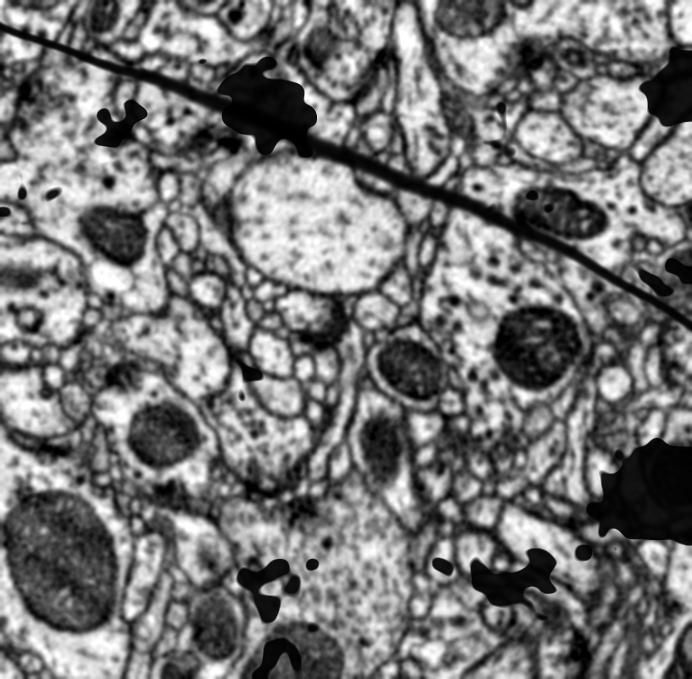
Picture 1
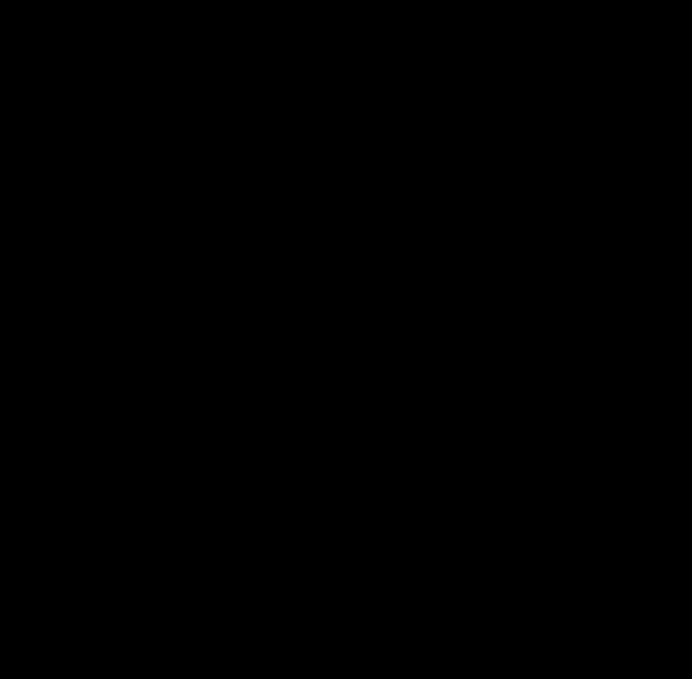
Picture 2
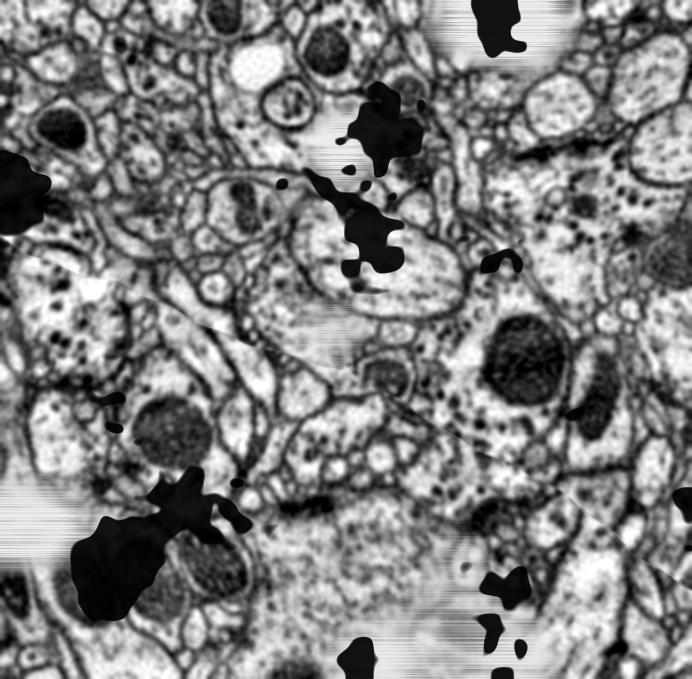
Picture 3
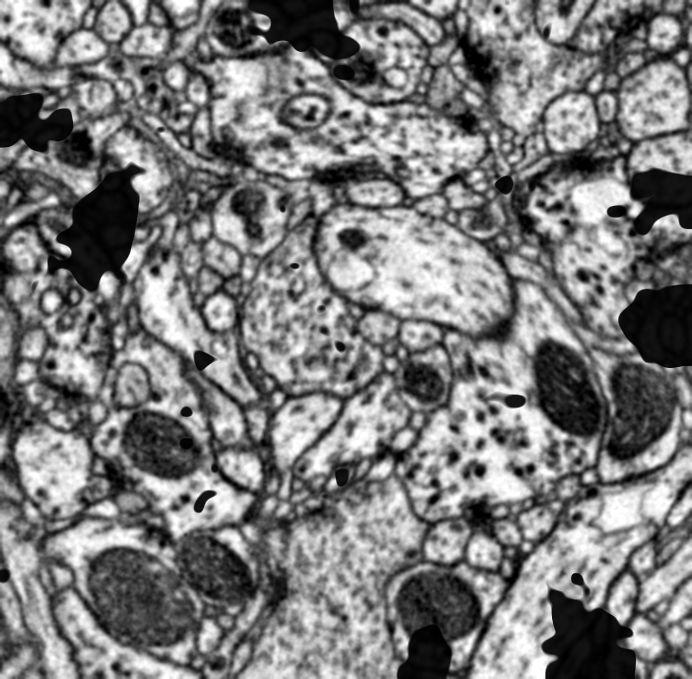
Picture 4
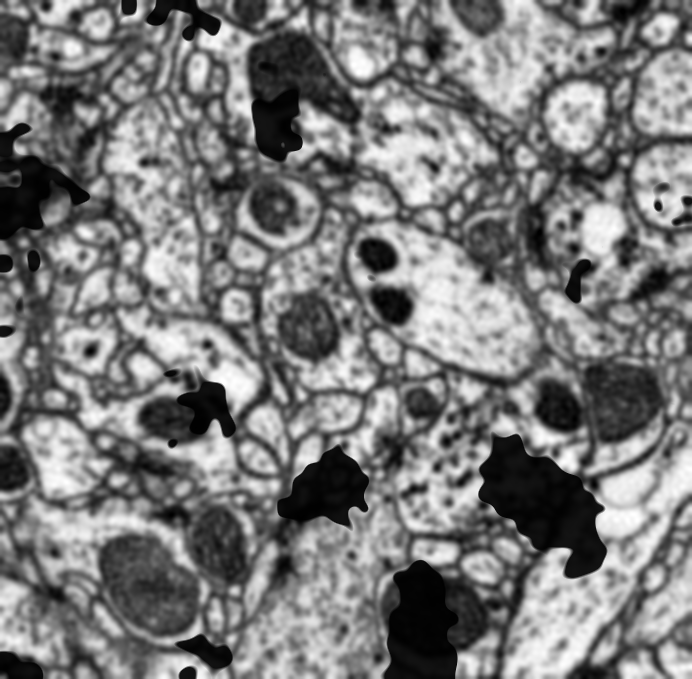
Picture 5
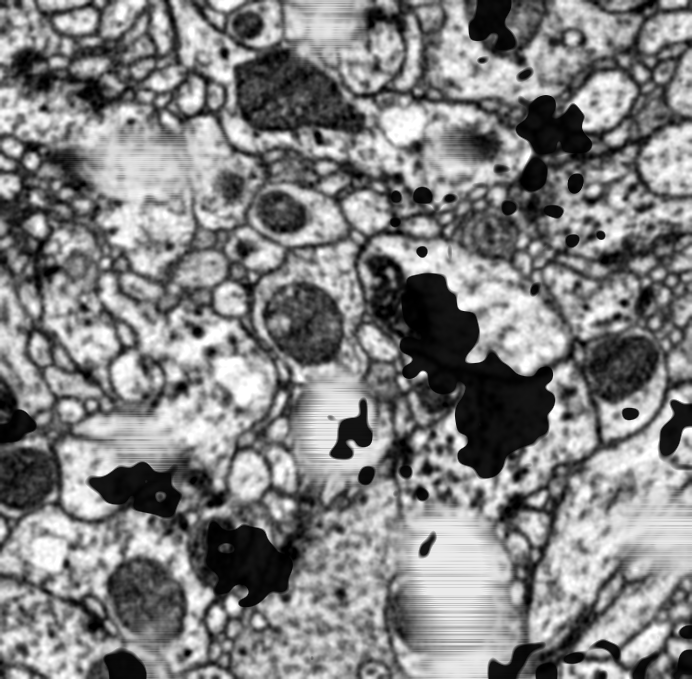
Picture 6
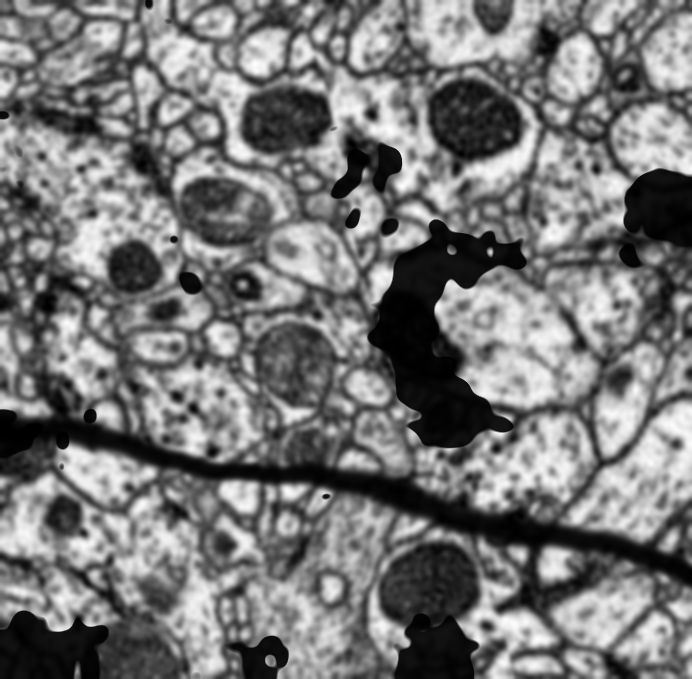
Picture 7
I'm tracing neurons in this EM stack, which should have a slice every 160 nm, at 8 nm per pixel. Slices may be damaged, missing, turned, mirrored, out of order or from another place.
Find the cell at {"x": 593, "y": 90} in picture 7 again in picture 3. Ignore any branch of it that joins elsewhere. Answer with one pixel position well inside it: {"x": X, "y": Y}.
{"x": 559, "y": 108}

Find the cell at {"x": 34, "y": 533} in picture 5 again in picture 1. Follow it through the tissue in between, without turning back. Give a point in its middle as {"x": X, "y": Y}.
{"x": 148, "y": 548}

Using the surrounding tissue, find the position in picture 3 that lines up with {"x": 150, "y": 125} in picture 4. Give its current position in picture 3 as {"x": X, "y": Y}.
{"x": 142, "y": 106}

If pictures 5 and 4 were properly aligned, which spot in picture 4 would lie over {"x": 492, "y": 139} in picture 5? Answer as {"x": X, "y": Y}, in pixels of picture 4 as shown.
{"x": 503, "y": 142}

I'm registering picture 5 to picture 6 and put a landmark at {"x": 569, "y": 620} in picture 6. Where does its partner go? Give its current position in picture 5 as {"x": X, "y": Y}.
{"x": 577, "y": 632}

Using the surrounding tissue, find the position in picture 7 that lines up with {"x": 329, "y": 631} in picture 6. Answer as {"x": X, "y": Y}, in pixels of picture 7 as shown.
{"x": 320, "y": 621}

